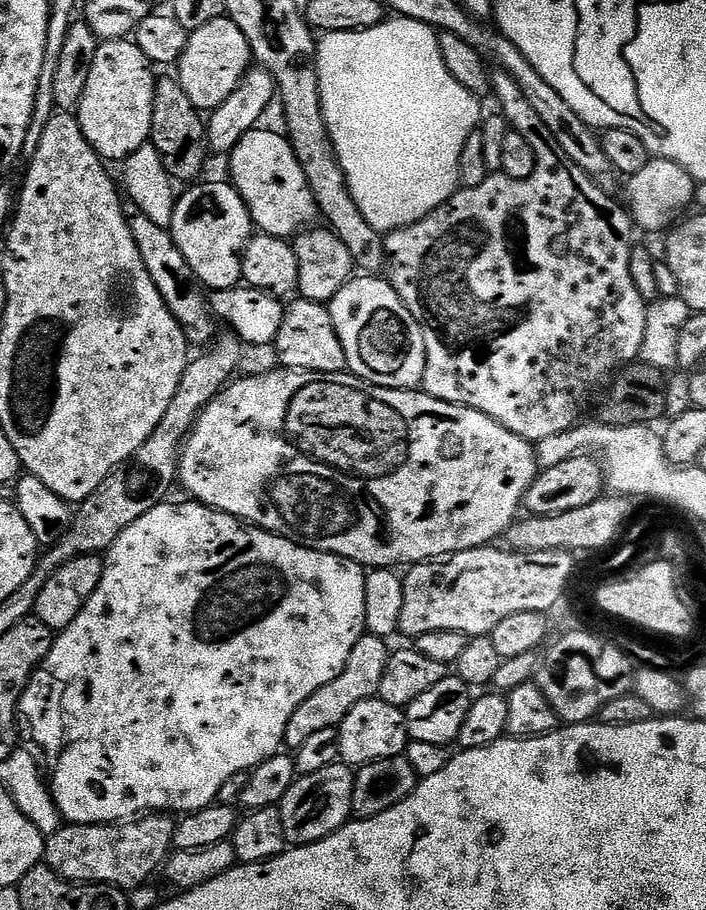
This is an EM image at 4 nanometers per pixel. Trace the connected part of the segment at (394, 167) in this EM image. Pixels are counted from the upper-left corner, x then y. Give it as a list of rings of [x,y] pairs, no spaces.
[[[388,18],[384,23],[373,28],[363,28],[360,32],[329,32],[319,41],[316,49],[316,75],[320,78],[320,95],[324,105],[324,121],[328,127],[328,137],[332,139],[332,147],[336,150],[336,158],[340,162],[340,169],[344,172],[348,190],[358,210],[362,212],[366,222],[374,226],[376,232],[387,234],[396,231],[397,228],[409,228],[422,217],[429,216],[435,208],[442,207],[457,192],[462,150],[470,134],[477,131],[476,123],[480,120],[481,101],[476,93],[466,90],[466,86],[462,86],[452,77],[450,70],[446,70],[437,33],[427,24],[407,18]]]

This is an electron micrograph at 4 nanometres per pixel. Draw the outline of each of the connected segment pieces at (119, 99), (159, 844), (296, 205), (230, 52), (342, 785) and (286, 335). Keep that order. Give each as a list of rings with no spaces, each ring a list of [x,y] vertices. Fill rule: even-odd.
[[[131,39],[105,40],[97,47],[94,62],[90,66],[90,78],[86,78],[86,90],[82,90],[80,107],[76,109],[74,115],[76,121],[80,123],[86,142],[90,142],[90,146],[99,154],[101,160],[123,162],[130,154],[134,154],[134,150],[149,143],[158,79],[157,73],[154,74],[152,71],[154,71],[152,61],[146,58],[146,54],[142,54],[140,47]]]
[[[148,814],[119,824],[65,823],[44,842],[43,863],[63,880],[78,884],[107,884],[131,890],[149,883],[173,851],[176,820],[168,814]]]
[[[257,126],[251,132],[248,132],[238,143],[234,146],[230,153],[230,159],[232,159],[232,177],[230,177],[230,183],[233,188],[236,189],[238,195],[244,199],[244,205],[248,207],[248,212],[252,216],[252,223],[257,229],[265,236],[279,236],[281,238],[292,238],[297,235],[301,230],[307,229],[309,225],[313,223],[312,219],[317,219],[318,213],[316,211],[316,199],[314,194],[310,190],[310,186],[306,182],[306,174],[302,170],[302,166],[298,162],[298,158],[294,154],[292,149],[292,143],[289,142],[287,135],[281,134],[280,136],[276,132],[267,132],[264,126]]]
[[[223,15],[214,22],[206,22],[206,26],[190,33],[188,44],[178,61],[178,69],[180,68],[178,79],[182,90],[186,90],[186,98],[190,98],[190,102],[194,102],[196,108],[215,110],[220,104],[226,102],[230,94],[234,92],[253,60],[252,48],[248,45],[246,34],[242,34],[240,27],[232,20],[229,20],[227,15]]]
[[[343,762],[293,780],[290,790],[286,790],[278,805],[285,841],[292,846],[313,844],[349,823],[355,781],[353,769]]]
[[[297,299],[297,304],[288,304],[282,326],[274,341],[279,363],[286,368],[300,368],[304,372],[331,372],[340,374],[347,369],[346,354],[342,342],[334,330],[331,311],[315,300]]]

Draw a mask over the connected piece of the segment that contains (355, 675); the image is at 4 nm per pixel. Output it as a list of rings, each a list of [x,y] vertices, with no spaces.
[[[371,634],[361,635],[357,639],[354,650],[350,650],[350,658],[346,658],[342,674],[338,674],[334,682],[326,682],[326,686],[310,694],[310,698],[306,698],[306,702],[302,702],[298,710],[294,710],[284,735],[284,744],[290,746],[289,749],[300,748],[302,742],[306,742],[306,738],[311,738],[313,734],[318,734],[322,730],[339,729],[346,714],[350,714],[350,710],[354,710],[358,702],[373,699],[379,693],[382,674],[386,670],[386,662],[390,655],[390,648],[384,644],[387,643],[381,637]]]

